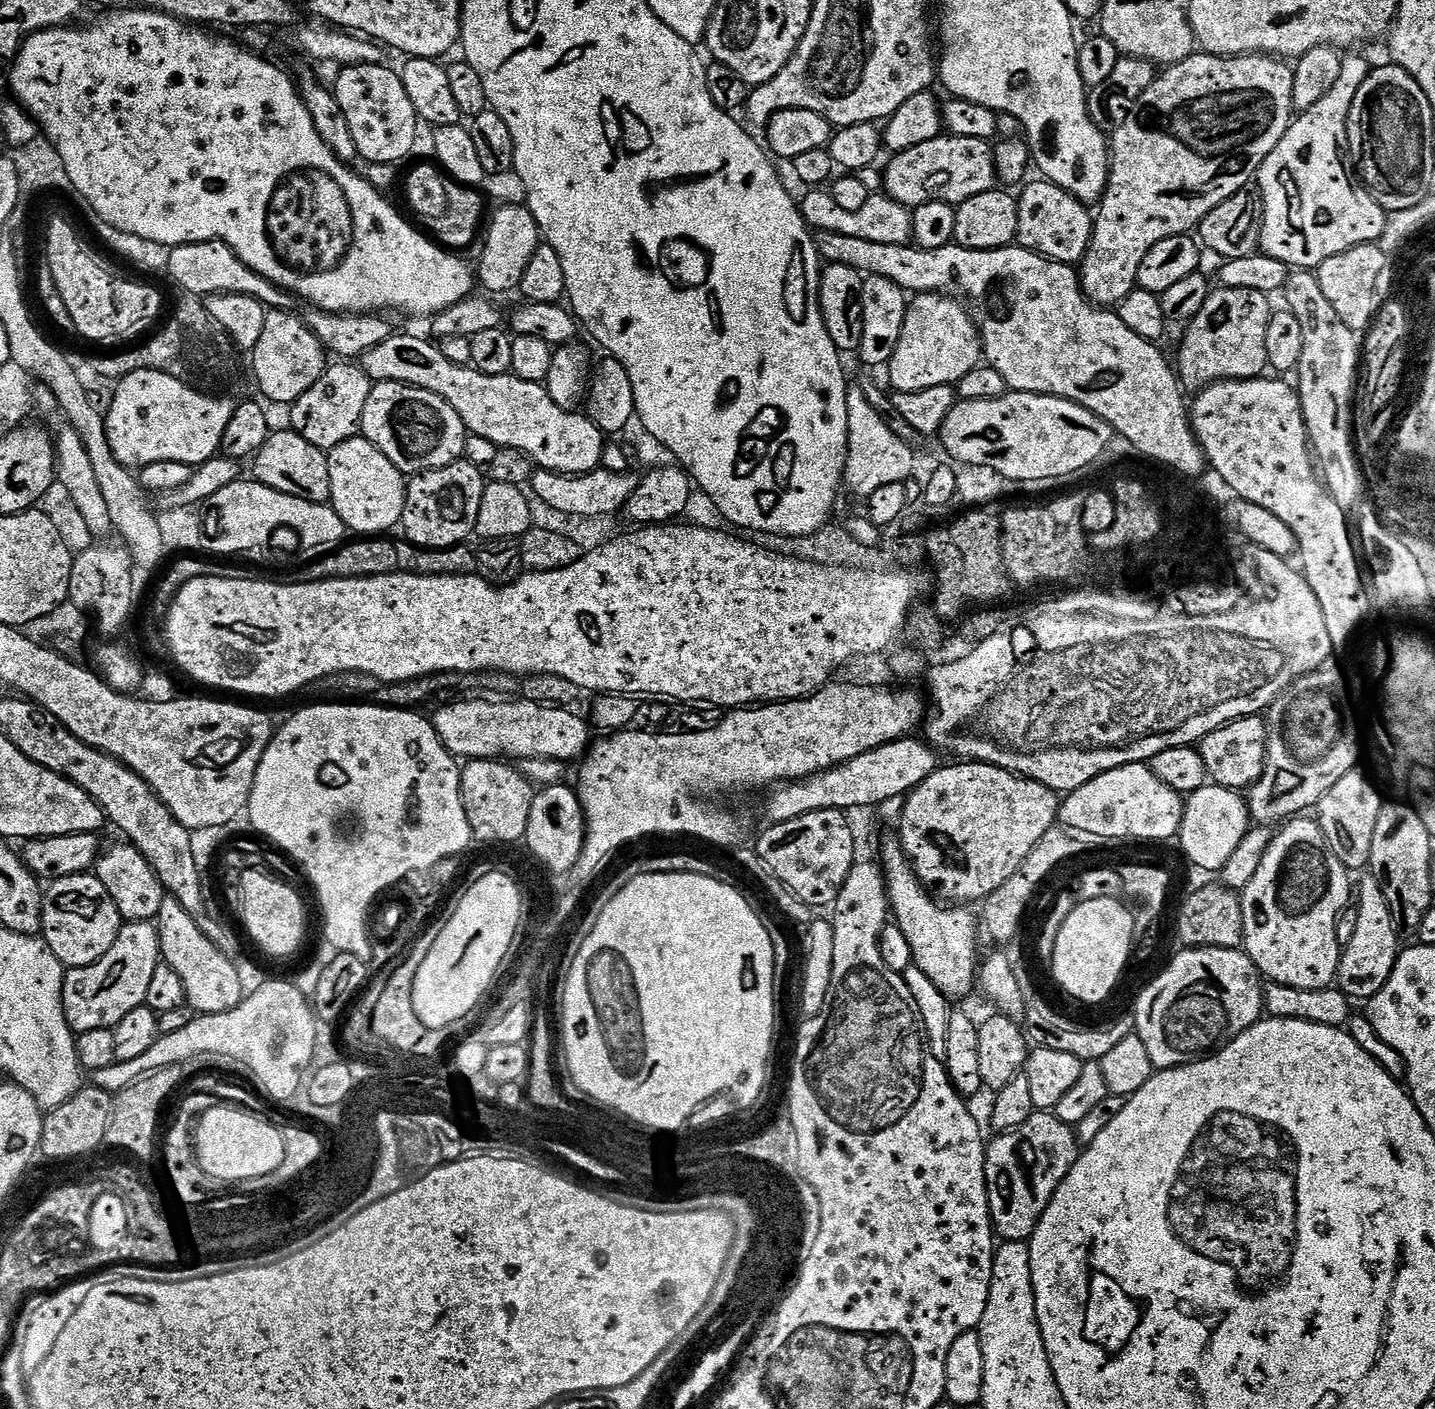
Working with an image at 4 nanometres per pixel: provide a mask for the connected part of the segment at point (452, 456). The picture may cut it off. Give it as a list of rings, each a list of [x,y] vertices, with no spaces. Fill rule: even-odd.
[[[399,380],[373,383],[360,432],[405,474],[419,474],[429,472],[431,468],[450,466],[465,455],[465,444],[470,435],[458,410],[454,410],[444,396],[418,388],[415,384],[401,384]]]

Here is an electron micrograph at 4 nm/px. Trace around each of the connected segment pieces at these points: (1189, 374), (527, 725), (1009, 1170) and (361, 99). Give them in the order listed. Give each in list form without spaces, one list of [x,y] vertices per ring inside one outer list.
[[[1223,286],[1212,290],[1206,298],[1205,305],[1202,306],[1201,312],[1194,317],[1187,325],[1188,334],[1184,338],[1184,346],[1180,350],[1180,368],[1178,364],[1178,376],[1185,385],[1200,384],[1199,386],[1207,386],[1216,383],[1217,380],[1248,380],[1261,375],[1263,368],[1269,367],[1268,362],[1268,323],[1272,317],[1273,305],[1268,305],[1269,297],[1265,293],[1258,290],[1246,290],[1245,288],[1225,288]]]
[[[460,698],[457,704],[448,704],[440,708],[434,715],[436,733],[440,735],[440,741],[448,747],[448,751],[457,757],[463,758],[512,758],[508,756],[520,756],[524,760],[553,760],[569,762],[580,751],[587,749],[589,721],[572,712],[568,706],[549,706],[546,703],[536,703],[523,698],[482,698],[486,700],[472,700],[476,698]]]
[[[1036,1110],[1033,1111],[1032,1116],[1026,1122],[1022,1122],[1022,1126],[1013,1128],[1011,1132],[1005,1132],[1003,1134],[997,1135],[995,1137],[997,1140],[987,1145],[986,1151],[988,1157],[986,1158],[986,1182],[988,1183],[988,1205],[992,1211],[992,1222],[995,1231],[998,1233],[999,1239],[1001,1241],[1007,1242],[1010,1240],[1022,1240],[1025,1242],[1031,1241],[1034,1230],[1038,1226],[1038,1222],[1042,1218],[1042,1214],[1046,1210],[1046,1206],[1054,1198],[1054,1194],[1058,1190],[1060,1183],[1066,1178],[1066,1174],[1074,1166],[1078,1155],[1078,1141],[1076,1138],[1076,1133],[1074,1131],[1073,1125],[1062,1122],[1056,1115],[1048,1110]]]
[[[383,63],[354,64],[344,72],[334,85],[334,93],[346,122],[353,132],[356,151],[364,155],[373,166],[381,164],[399,165],[416,148],[416,135],[422,129],[410,94],[406,94],[404,77],[399,71],[384,68]]]

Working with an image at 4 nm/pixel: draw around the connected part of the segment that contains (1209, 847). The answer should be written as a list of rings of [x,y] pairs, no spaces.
[[[1205,783],[1203,788],[1197,792],[1191,793],[1184,802],[1184,817],[1180,823],[1178,833],[1178,841],[1180,840],[1180,848],[1184,851],[1184,856],[1196,868],[1201,868],[1204,872],[1219,873],[1226,866],[1226,862],[1230,862],[1230,854],[1234,854],[1234,850],[1238,850],[1238,842],[1242,842],[1242,838],[1250,827],[1250,813],[1248,810],[1247,799],[1239,791],[1224,788],[1221,784]]]

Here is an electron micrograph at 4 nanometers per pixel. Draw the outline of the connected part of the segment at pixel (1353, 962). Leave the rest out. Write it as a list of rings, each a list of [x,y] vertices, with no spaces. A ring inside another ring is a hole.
[[[1383,891],[1364,892],[1361,896],[1359,893],[1358,904],[1359,900],[1356,929],[1353,930],[1349,940],[1347,937],[1340,953],[1338,987],[1353,1001],[1367,1002],[1378,994],[1378,990],[1382,990],[1382,986],[1386,986],[1402,951],[1402,943],[1400,944],[1400,936],[1396,933],[1397,921],[1394,919],[1394,909],[1387,895]]]

